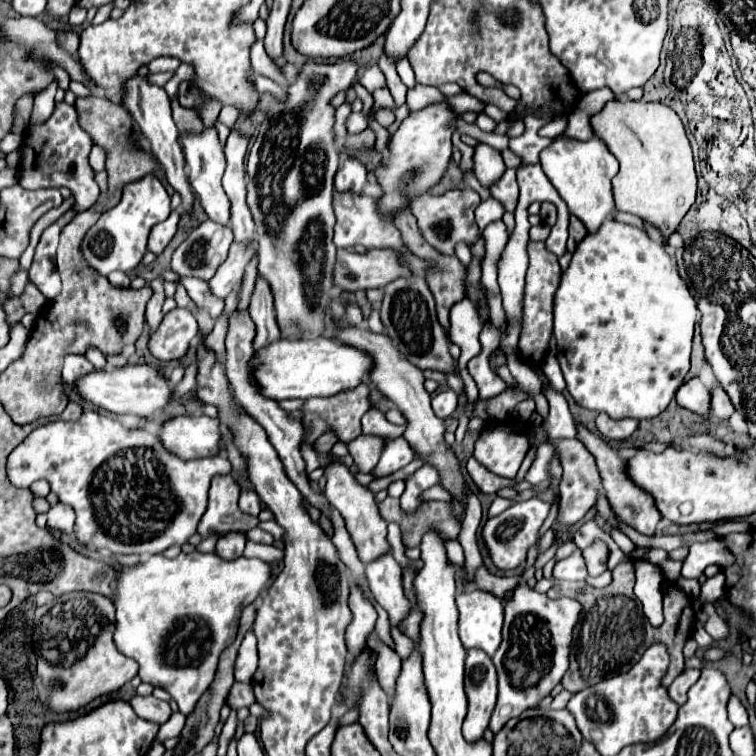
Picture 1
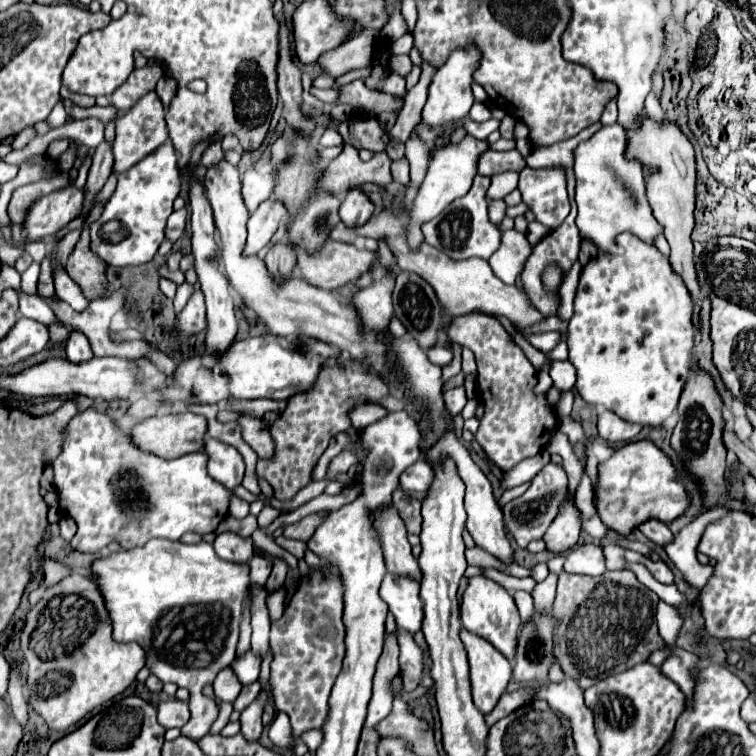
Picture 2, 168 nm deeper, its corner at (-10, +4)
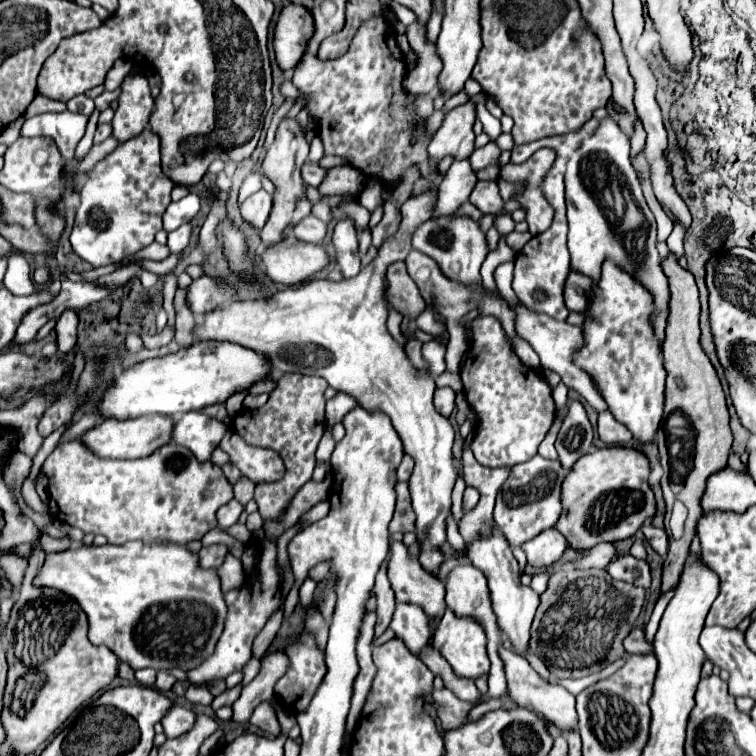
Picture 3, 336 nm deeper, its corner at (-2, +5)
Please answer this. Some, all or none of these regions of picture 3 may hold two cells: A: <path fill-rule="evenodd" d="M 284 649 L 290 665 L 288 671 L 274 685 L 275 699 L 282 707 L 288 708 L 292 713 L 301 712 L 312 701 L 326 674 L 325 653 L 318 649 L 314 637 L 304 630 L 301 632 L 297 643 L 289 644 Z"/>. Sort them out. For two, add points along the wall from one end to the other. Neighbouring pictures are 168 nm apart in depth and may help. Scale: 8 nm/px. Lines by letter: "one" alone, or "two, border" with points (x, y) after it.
A: one

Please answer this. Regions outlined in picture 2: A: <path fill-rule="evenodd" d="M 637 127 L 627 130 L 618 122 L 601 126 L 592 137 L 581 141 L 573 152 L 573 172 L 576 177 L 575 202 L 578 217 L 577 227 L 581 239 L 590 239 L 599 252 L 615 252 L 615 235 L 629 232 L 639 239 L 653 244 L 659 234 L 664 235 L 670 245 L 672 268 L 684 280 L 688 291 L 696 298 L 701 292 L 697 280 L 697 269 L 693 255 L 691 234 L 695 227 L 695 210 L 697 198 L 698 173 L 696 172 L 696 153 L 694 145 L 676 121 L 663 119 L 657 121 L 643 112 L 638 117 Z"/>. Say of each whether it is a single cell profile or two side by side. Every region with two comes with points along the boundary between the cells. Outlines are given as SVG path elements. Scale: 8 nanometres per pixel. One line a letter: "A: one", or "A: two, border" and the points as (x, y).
A: two, border (627, 130), (624, 156), (638, 162), (643, 169), (647, 203), (663, 232)

